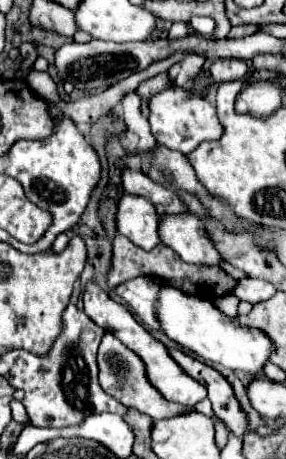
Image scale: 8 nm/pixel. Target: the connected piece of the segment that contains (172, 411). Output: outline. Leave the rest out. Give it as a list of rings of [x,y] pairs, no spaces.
[[[106,331],[102,337],[100,349],[98,349],[98,367],[100,367],[100,385],[110,397],[114,397],[126,407],[132,407],[136,411],[150,415],[152,419],[173,417],[193,409],[193,407],[170,403],[156,389],[152,389],[152,383],[148,383],[148,377],[144,375],[144,361],[134,351],[128,351],[128,347],[124,347],[110,331]]]

